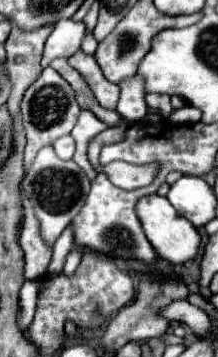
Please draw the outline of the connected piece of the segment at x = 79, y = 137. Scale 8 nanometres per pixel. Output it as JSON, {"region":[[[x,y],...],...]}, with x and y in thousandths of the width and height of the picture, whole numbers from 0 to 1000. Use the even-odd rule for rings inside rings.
{"region":[[[376,311],[367,317],[367,328],[358,328],[358,345],[349,345],[349,356],[330,361],[330,384],[339,384],[339,395],[349,395],[349,429],[339,429],[339,451],[394,479],[394,493],[427,504],[445,482],[431,479],[431,468],[422,468],[422,457],[404,451],[404,395],[431,384],[431,378],[450,378],[450,373],[468,373],[477,361],[495,361],[468,339],[450,339],[422,317],[404,317],[404,311]]]}

